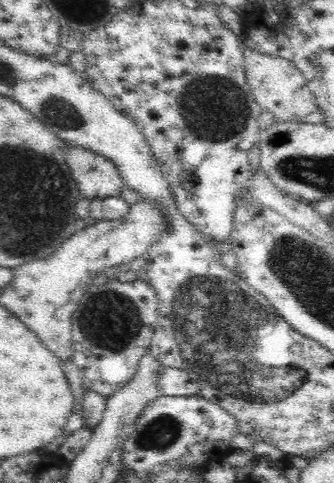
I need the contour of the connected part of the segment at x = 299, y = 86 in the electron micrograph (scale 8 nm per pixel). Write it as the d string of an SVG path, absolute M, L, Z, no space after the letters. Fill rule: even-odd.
M241 43L244 77L254 100L262 109L271 113L276 122L297 122L299 117L315 113L315 98L307 87L304 74L292 60L260 54Z

